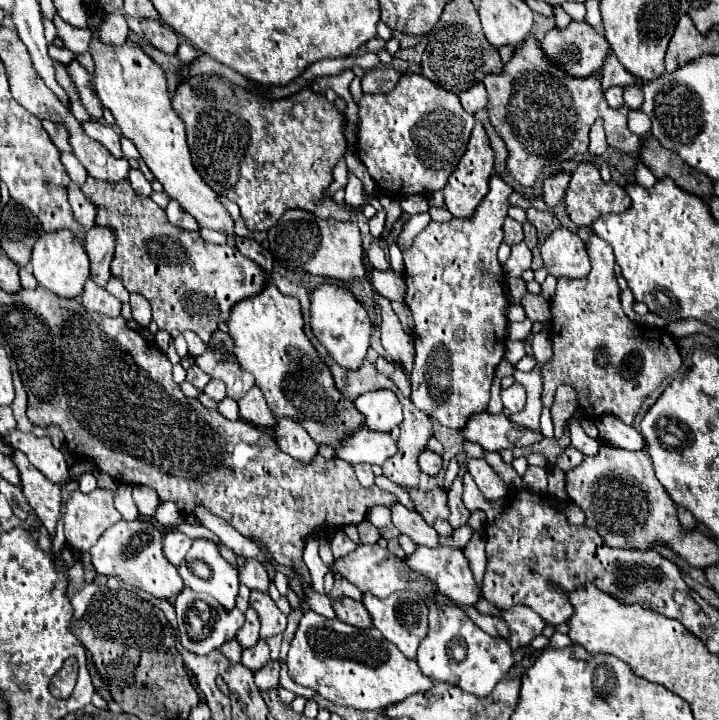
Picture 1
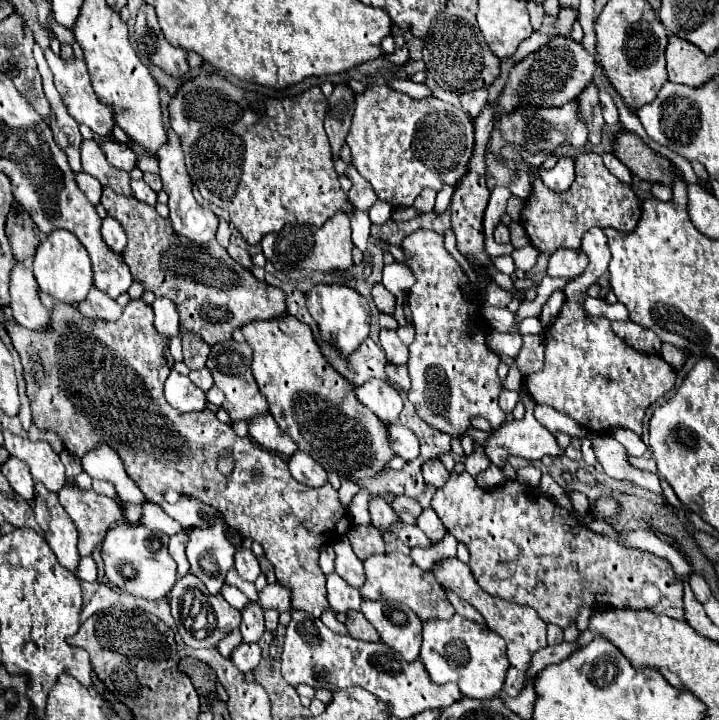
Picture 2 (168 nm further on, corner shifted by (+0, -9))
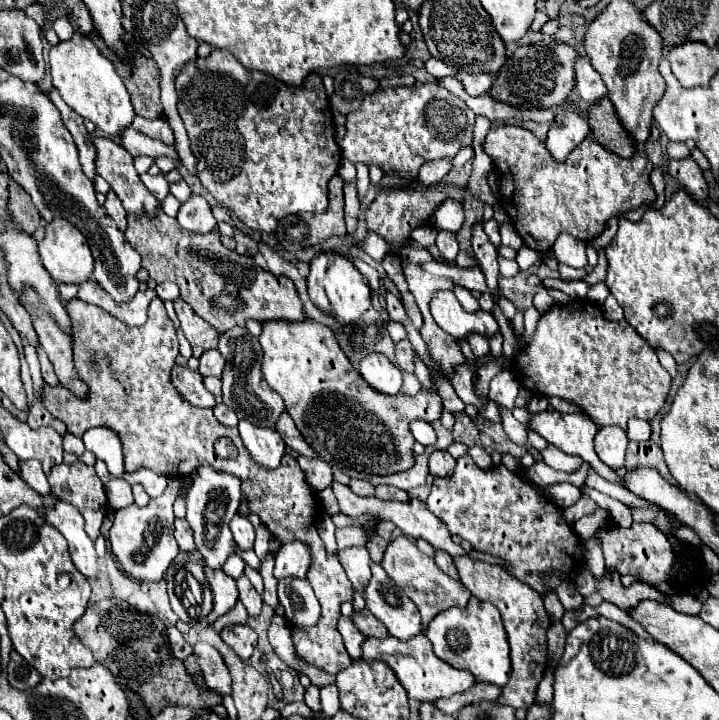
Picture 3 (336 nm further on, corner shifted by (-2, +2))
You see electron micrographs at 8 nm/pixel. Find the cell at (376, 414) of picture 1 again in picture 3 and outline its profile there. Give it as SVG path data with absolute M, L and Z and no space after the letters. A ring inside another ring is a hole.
M370 354L370 356L366 356L360 362L358 372L368 382L368 386L372 386L380 394L396 396L400 392L400 388L402 388L402 372L400 372L400 368L394 366L382 354Z

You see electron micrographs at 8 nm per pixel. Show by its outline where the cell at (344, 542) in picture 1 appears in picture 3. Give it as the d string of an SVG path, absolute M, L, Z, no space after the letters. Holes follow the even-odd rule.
M352 546L352 548L344 548L338 552L338 558L354 586L354 590L358 590L360 594L364 592L368 580L370 580L370 556L366 552L366 546Z

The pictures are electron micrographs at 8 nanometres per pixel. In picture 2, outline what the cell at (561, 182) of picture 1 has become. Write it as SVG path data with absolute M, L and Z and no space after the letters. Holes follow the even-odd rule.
M562 155L552 169L538 169L542 181L554 191L568 191L574 181L574 159L572 155Z

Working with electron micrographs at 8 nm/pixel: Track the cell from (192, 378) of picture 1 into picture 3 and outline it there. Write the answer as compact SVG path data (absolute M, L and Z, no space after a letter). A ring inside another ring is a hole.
M216 348L206 350L200 356L200 368L198 370L202 376L220 376L222 368L224 368L224 358Z

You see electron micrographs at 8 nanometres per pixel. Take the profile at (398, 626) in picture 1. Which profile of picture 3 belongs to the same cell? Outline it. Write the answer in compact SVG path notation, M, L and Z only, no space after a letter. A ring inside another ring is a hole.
M372 564L372 578L364 590L366 608L388 628L388 634L398 640L410 640L422 632L422 618L416 604L386 576L386 572Z

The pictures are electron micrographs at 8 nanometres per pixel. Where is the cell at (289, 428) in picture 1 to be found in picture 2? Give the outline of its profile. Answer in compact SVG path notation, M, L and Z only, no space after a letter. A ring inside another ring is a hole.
M296 451L288 461L290 473L296 481L308 485L308 487L322 487L328 481L328 473L322 469L320 463L316 463L308 453Z

